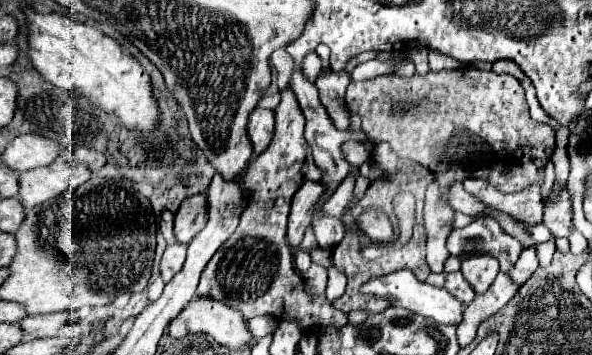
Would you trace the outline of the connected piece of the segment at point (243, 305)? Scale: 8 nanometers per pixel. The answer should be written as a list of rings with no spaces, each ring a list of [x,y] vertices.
[[[281,91],[281,103],[275,109],[275,135],[271,145],[251,161],[243,183],[253,191],[249,203],[241,213],[235,237],[231,237],[207,263],[201,273],[197,297],[217,299],[233,309],[239,309],[245,319],[257,315],[275,315],[277,319],[293,319],[299,323],[303,335],[313,335],[321,329],[341,329],[349,323],[347,313],[333,309],[325,295],[309,295],[301,275],[291,265],[291,249],[285,239],[289,205],[295,191],[305,181],[319,181],[321,171],[313,163],[311,149],[303,137],[305,117],[293,91]]]

